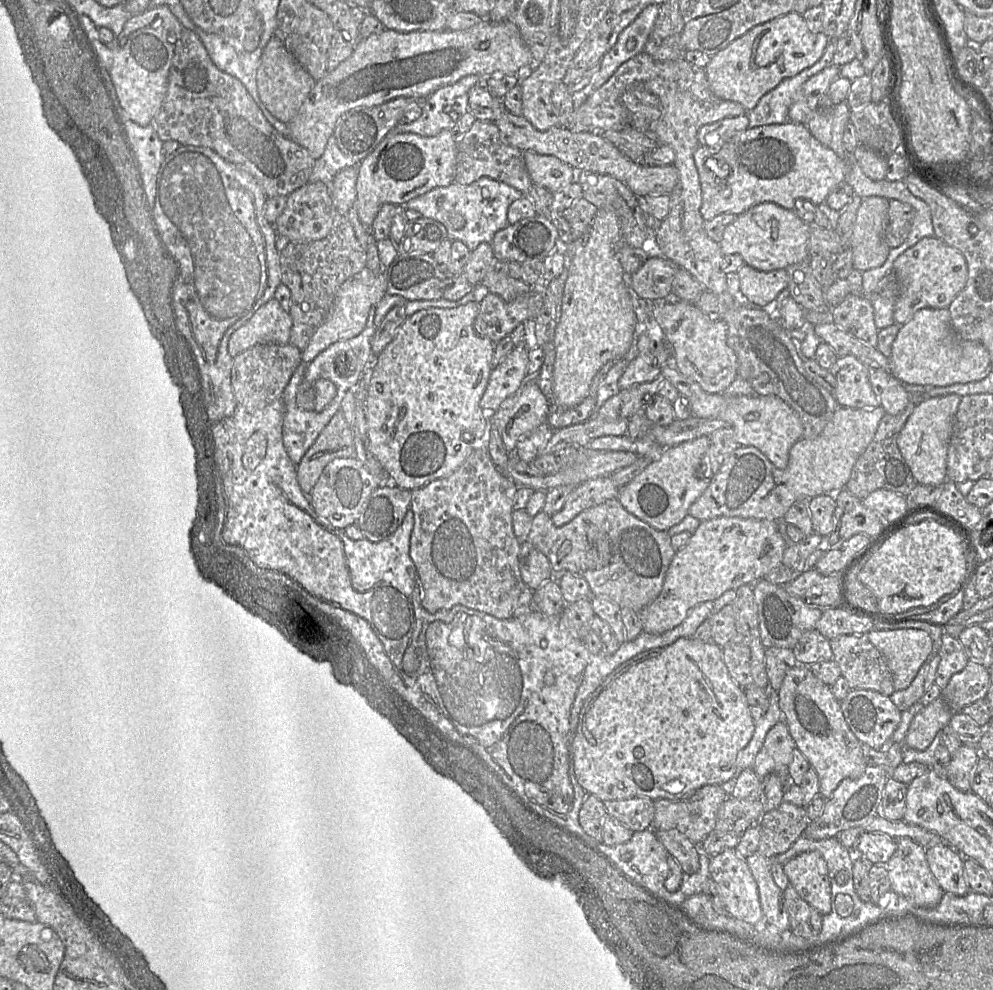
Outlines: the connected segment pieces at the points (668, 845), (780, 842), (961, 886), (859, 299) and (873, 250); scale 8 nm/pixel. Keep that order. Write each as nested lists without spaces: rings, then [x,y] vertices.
[[[676,829],[654,830],[654,833],[683,872],[693,874],[698,871],[699,853],[693,842]]]
[[[782,801],[778,807],[764,812],[758,821],[760,839],[757,853],[765,858],[772,858],[785,852],[802,835],[809,822],[804,807]]]
[[[945,842],[926,848],[931,873],[944,892],[963,896],[970,891],[964,874],[963,858]]]
[[[849,294],[831,308],[833,323],[872,347],[877,345],[878,329],[874,322],[874,310],[870,301],[862,295]]]
[[[868,196],[861,199],[848,245],[852,249],[853,268],[860,272],[880,267],[890,247],[885,241],[888,199]]]

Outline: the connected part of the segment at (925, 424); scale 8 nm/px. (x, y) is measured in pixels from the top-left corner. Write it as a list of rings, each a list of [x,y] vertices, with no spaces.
[[[962,396],[930,397],[915,405],[897,437],[898,448],[919,484],[943,485],[947,480],[947,451]]]

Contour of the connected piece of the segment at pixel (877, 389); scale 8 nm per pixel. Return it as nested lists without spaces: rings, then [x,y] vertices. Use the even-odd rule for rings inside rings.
[[[869,368],[871,387],[887,414],[901,413],[910,402],[910,394],[904,384],[895,378],[889,370]]]

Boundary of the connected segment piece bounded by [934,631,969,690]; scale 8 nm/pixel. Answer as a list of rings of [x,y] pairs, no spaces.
[[[945,631],[941,638],[941,647],[938,654],[941,660],[937,668],[934,684],[942,690],[955,673],[965,668],[969,659],[958,638],[952,637]]]

